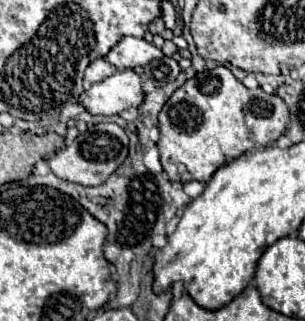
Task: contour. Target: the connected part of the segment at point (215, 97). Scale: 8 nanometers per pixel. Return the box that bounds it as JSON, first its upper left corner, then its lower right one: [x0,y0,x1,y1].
[157,66,289,182]

